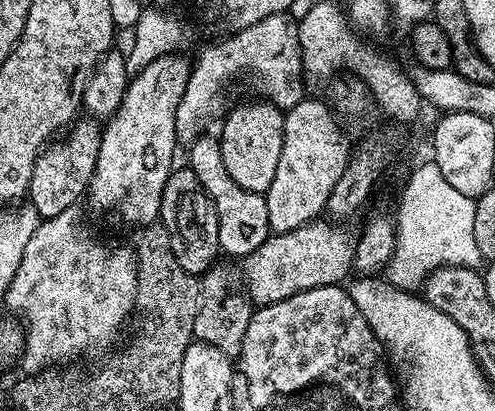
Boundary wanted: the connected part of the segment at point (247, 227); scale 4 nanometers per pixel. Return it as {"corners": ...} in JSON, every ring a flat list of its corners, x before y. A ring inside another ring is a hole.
{"corners":[[206,132,199,133,189,143,188,148,190,148,188,169,194,173,196,180,200,180,204,192,214,205,221,251,239,260,245,259,247,255,256,252,272,234,268,224,268,204,265,194,257,194,248,188,242,188,240,184,236,184,236,180,232,180,232,176,228,176,228,168,224,168,222,143,215,135,213,138]]}

